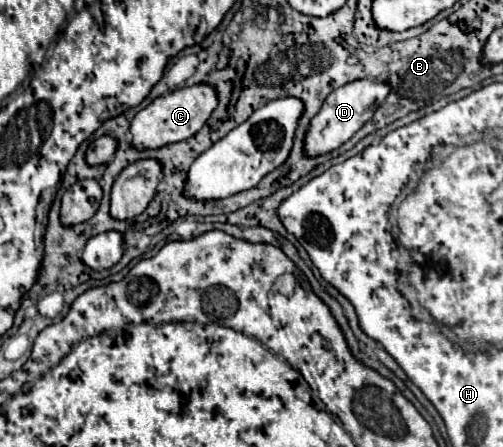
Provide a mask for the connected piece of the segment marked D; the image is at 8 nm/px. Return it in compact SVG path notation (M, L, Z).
M355 80L347 86L333 90L327 100L323 102L321 110L311 118L305 138L303 138L303 154L307 158L317 158L337 150L345 144L367 120L371 120L375 108L387 98L389 86L385 82L371 82L371 80Z

